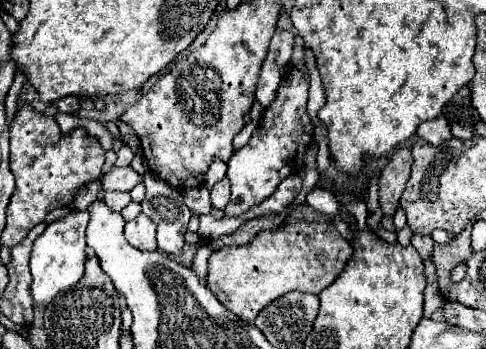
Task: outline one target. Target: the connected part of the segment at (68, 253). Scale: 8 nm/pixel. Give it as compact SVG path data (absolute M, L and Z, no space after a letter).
M72 211L64 215L62 219L50 223L46 231L34 241L32 257L30 257L30 269L32 269L32 297L34 303L50 303L52 297L64 289L70 289L76 285L84 275L84 263L86 263L86 239L84 231L88 225L90 213L88 211Z

